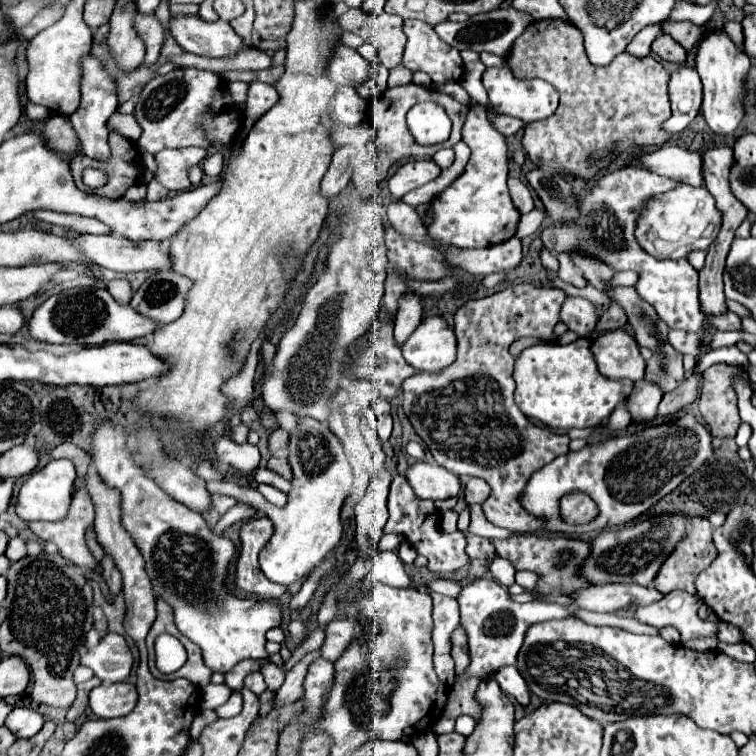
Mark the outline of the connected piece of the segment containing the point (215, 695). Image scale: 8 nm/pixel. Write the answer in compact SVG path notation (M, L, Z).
M210 683L200 689L200 707L202 709L216 709L216 707L224 705L230 695L232 695L232 689L228 685Z

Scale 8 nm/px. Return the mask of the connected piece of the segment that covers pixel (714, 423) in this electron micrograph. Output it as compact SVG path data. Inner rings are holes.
M716 363L716 365L712 365L710 369L706 369L706 371L702 373L702 377L704 377L704 379L702 379L702 387L700 387L698 409L700 409L700 415L704 417L704 423L710 427L710 433L712 433L712 447L718 449L724 439L736 435L736 429L738 429L738 425L742 423L742 421L740 421L740 415L738 415L736 391L734 391L732 383L734 383L736 377L748 379L748 371L742 369L742 367L732 367L732 365Z

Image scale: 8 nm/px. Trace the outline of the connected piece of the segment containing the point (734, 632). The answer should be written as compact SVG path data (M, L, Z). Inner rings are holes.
M718 621L718 639L720 641L742 641L742 631L730 623Z

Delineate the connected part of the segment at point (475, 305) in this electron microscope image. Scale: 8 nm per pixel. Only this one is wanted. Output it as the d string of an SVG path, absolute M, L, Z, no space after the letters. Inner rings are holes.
M516 283L494 295L466 301L454 315L454 329L458 337L458 359L452 363L452 367L444 369L444 373L414 373L402 385L404 413L408 415L416 433L432 451L436 463L460 477L482 477L484 481L488 481L491 493L482 507L486 519L496 527L514 529L516 533L528 533L528 531L536 533L542 529L544 521L524 511L524 507L520 505L520 495L530 479L530 473L548 465L558 455L570 451L568 449L570 439L568 435L560 435L546 427L534 425L524 413L520 413L518 405L514 403L514 379L512 379L514 357L510 355L510 345L520 337L538 337L548 343L556 343L554 325L558 323L564 299L566 293L560 289L534 287L534 285L530 287L528 283ZM442 399L452 399L450 421L444 409L446 403Z

